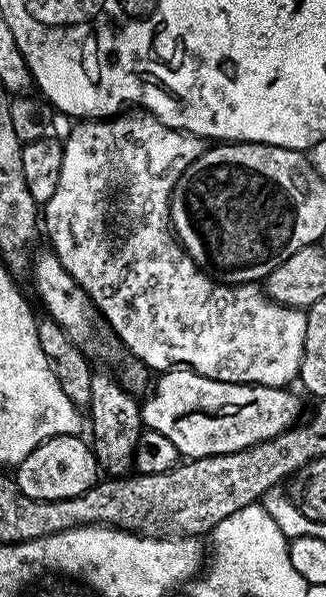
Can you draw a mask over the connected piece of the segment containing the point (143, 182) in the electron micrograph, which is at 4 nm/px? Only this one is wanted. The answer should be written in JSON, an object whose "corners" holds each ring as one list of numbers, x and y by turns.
{"corners":[[122,112,112,118,94,118,92,120,81,120,76,123,77,126,69,134,69,139,64,139,63,145,65,151,63,152,63,172,59,172,59,185,55,187,55,196,51,196,51,200,47,200,43,203,43,234,49,237,48,245,51,250,59,258,59,263,63,264,63,268,67,270,74,277,74,280,80,284,82,289,89,294,90,300,97,307,97,311,100,313,100,317,107,323,108,329,116,335,118,343,122,347,126,346,130,350,132,357,142,365,148,367,153,372,164,372,172,370,174,368,184,368,187,370,193,370,197,374,207,376,211,380,223,380,224,382,230,382,231,384,251,384,252,386,280,386,282,388,290,385,289,381,296,379,301,373,301,361,303,360,303,348,305,347,305,341,307,340,307,313,305,310,296,310,290,306,284,306,279,304,275,300,271,300,269,295,265,293,264,289,260,285,248,282,242,286,227,286,216,280,210,275,204,274,202,270,195,264,195,260,191,260,191,256,187,256,187,252,181,247,181,243,178,242,176,234,173,232,173,227,169,225,169,197,171,192,175,188,175,184,179,180,179,176,183,176,183,172,187,168,187,164,191,164,191,160,195,160,200,156,202,152,207,149,206,139,197,138,194,134,189,134,185,130,176,130,171,128,167,124,163,124,158,118,154,118,152,114,146,114,144,112]]}

